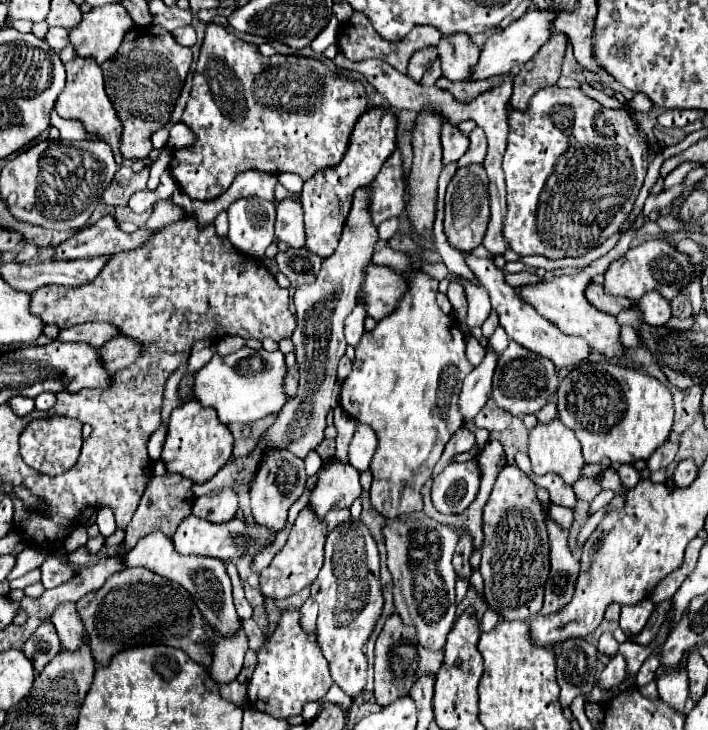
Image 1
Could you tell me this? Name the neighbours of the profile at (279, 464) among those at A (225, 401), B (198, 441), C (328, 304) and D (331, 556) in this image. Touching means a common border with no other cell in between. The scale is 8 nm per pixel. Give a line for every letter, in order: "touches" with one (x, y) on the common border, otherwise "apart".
A: apart
B: apart
C: touches (263, 458)
D: apart

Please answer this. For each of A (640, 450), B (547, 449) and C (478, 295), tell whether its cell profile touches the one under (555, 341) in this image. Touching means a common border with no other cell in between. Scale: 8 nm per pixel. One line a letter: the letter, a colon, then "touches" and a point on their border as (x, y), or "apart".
A: touches (580, 361)
B: apart
C: touches (488, 295)

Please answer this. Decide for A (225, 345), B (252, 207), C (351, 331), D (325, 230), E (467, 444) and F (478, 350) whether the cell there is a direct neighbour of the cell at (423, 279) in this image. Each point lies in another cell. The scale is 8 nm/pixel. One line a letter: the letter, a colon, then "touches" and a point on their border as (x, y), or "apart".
A: apart
B: apart
C: touches (360, 338)
D: apart
E: touches (443, 450)
F: touches (465, 353)

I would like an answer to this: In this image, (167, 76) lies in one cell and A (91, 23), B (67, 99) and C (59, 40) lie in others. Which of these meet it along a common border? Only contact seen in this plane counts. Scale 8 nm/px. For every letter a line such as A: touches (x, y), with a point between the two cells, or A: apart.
A: touches (119, 46)
B: touches (115, 111)
C: apart

